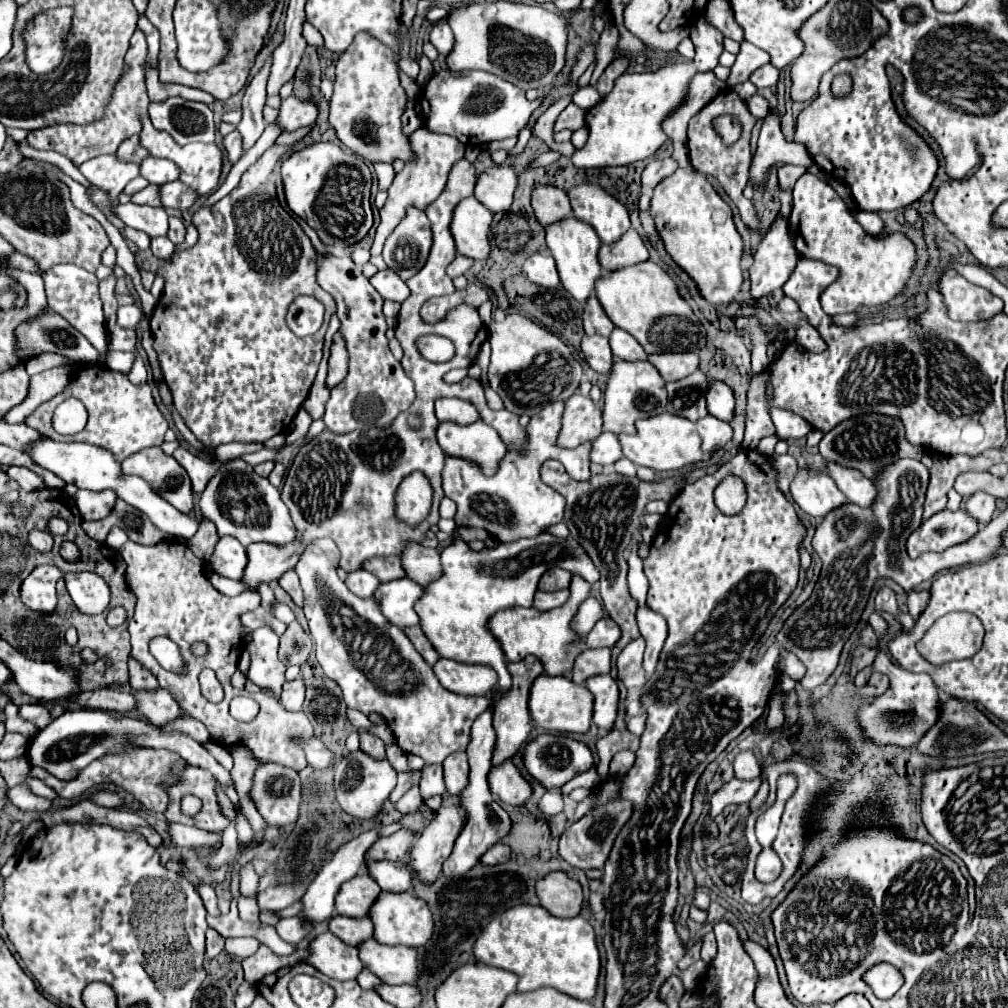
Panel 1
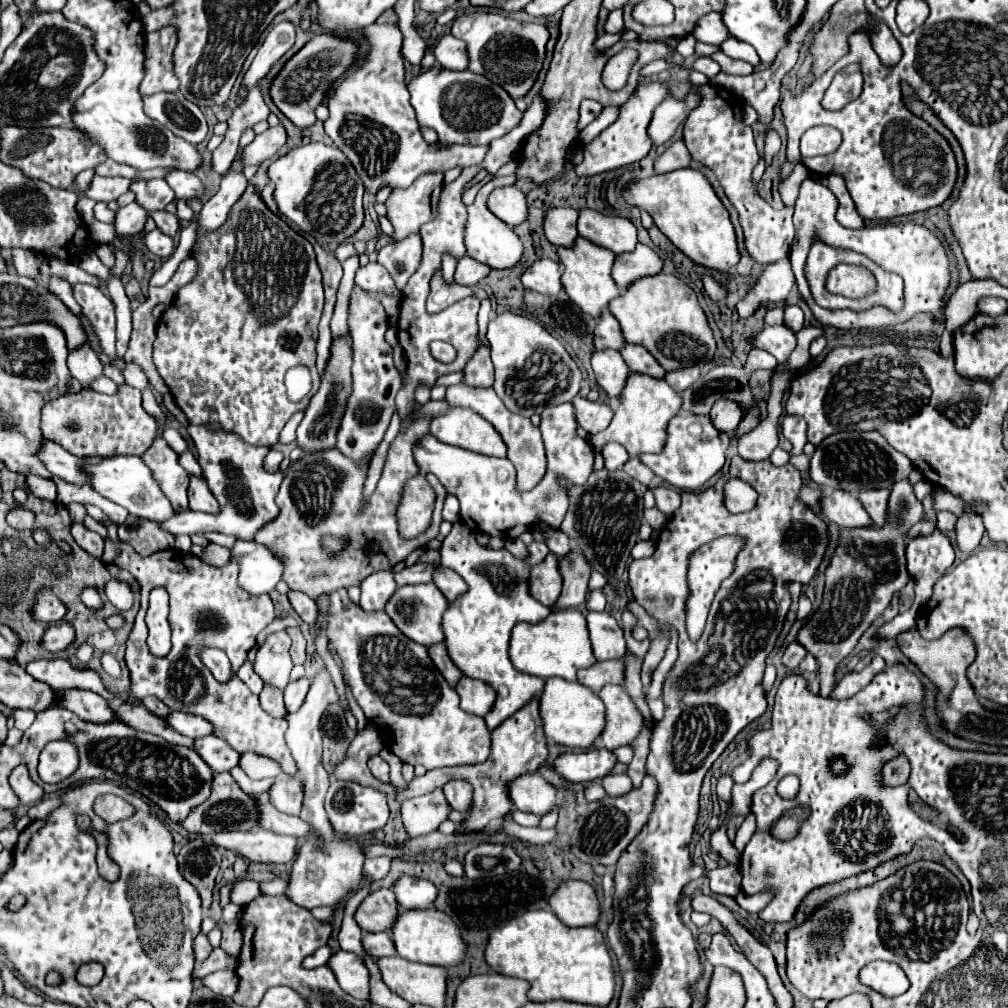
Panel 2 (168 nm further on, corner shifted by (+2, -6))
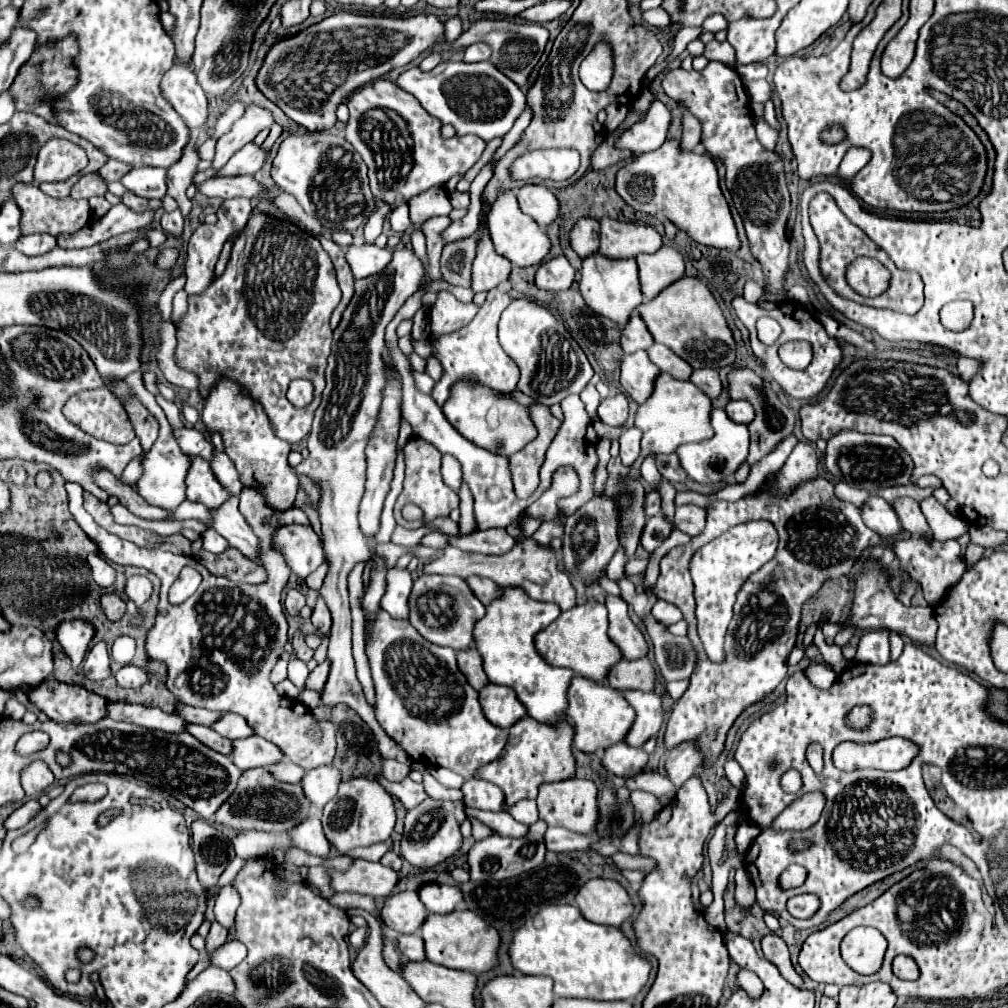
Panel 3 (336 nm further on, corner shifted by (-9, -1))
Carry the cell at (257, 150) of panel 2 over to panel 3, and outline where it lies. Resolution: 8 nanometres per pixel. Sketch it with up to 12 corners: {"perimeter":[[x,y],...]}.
{"perimeter":[[249,142],[219,170],[221,176],[257,174],[269,152]]}

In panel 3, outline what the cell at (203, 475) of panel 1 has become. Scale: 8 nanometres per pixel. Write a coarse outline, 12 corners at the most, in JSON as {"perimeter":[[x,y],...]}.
{"perimeter":[[231,496],[211,510],[211,528],[257,562],[259,540]]}

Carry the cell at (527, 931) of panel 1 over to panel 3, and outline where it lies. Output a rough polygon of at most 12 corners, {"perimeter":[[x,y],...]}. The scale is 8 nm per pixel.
{"perimeter":[[543,906],[515,970],[559,998],[633,1000],[651,964],[615,926]]}

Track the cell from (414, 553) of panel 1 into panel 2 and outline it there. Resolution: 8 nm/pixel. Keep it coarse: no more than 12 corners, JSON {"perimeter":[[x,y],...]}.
{"perimeter":[[440,567],[434,583],[448,601],[468,591],[456,571]]}

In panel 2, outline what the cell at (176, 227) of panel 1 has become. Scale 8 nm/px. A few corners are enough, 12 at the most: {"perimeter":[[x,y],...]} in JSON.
{"perimeter":[[154,211],[158,229],[174,237],[180,221],[174,213]]}

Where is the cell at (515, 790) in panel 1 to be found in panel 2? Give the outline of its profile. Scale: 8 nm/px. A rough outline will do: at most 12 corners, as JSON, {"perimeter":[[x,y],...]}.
{"perimeter":[[542,775],[510,783],[516,809],[546,815],[564,797]]}

